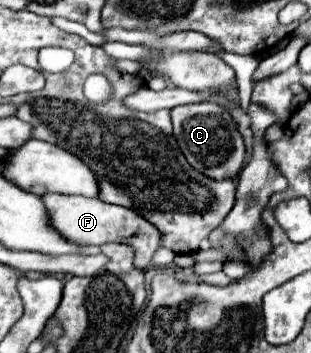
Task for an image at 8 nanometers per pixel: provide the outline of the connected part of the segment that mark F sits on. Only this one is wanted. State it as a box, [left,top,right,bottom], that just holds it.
[42,194,160,270]

